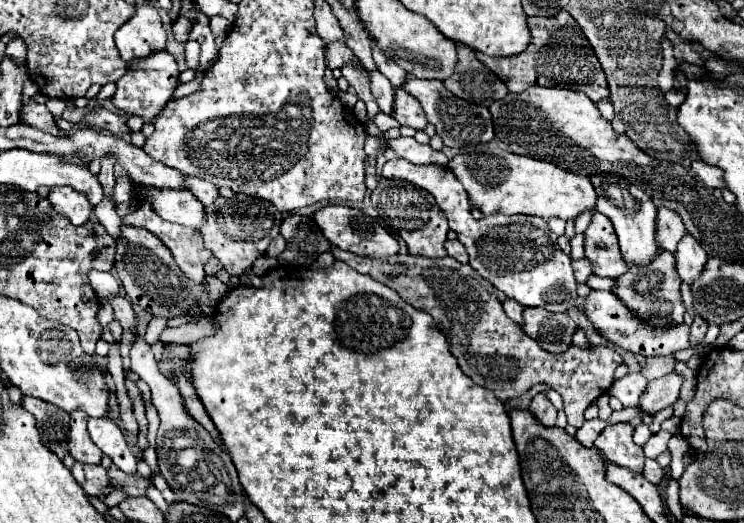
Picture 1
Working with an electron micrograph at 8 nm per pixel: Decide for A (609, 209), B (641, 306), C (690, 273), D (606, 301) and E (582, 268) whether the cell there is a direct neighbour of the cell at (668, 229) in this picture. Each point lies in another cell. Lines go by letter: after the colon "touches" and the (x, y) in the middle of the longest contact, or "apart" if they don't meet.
A: touches (655, 230)
B: touches (667, 250)
C: touches (679, 242)
D: apart
E: apart

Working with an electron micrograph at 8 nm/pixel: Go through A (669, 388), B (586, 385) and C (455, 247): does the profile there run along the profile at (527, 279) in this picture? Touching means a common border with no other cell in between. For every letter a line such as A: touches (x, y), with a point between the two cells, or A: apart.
A: apart
B: touches (481, 275)
C: touches (464, 247)

